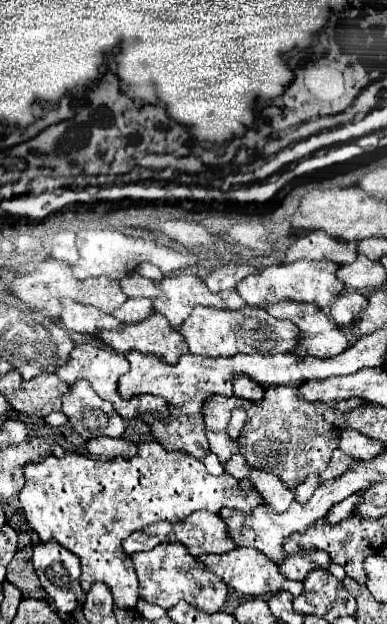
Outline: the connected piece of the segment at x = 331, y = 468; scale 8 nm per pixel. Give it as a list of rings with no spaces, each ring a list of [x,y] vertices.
[[[336,448],[334,454],[332,454],[332,460],[330,460],[330,464],[328,464],[328,468],[324,470],[324,482],[338,478],[342,472],[346,472],[350,466],[354,466],[354,462],[356,462],[356,460],[352,460],[350,456],[342,454],[342,450]]]

